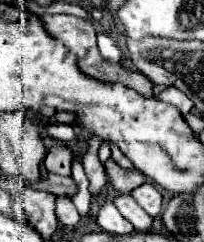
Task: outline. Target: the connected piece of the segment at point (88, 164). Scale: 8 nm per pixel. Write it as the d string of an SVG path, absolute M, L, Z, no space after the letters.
M90 138L88 140L88 150L82 156L82 166L84 166L84 172L86 172L88 180L90 180L90 188L88 190L90 190L92 196L98 196L102 186L106 184L106 172L104 172L102 162L98 160L98 146L100 144L102 142L98 142L96 138Z

